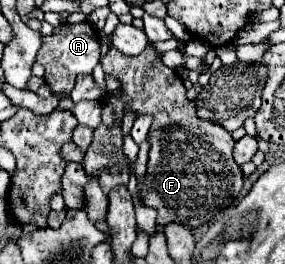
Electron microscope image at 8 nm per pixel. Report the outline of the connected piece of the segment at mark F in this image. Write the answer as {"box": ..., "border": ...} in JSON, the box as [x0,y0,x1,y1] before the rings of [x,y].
{"box":[101,45,243,229],"border":[[[151,45],[135,57],[111,47],[101,63],[107,75],[121,81],[121,93],[103,99],[103,123],[121,121],[127,111],[135,111],[137,117],[153,115],[149,131],[151,151],[141,193],[143,203],[157,211],[157,225],[183,223],[193,229],[231,207],[243,187],[241,167],[233,159],[235,139],[223,127],[197,117],[195,103],[185,99],[181,77],[163,65],[161,55]]]}

